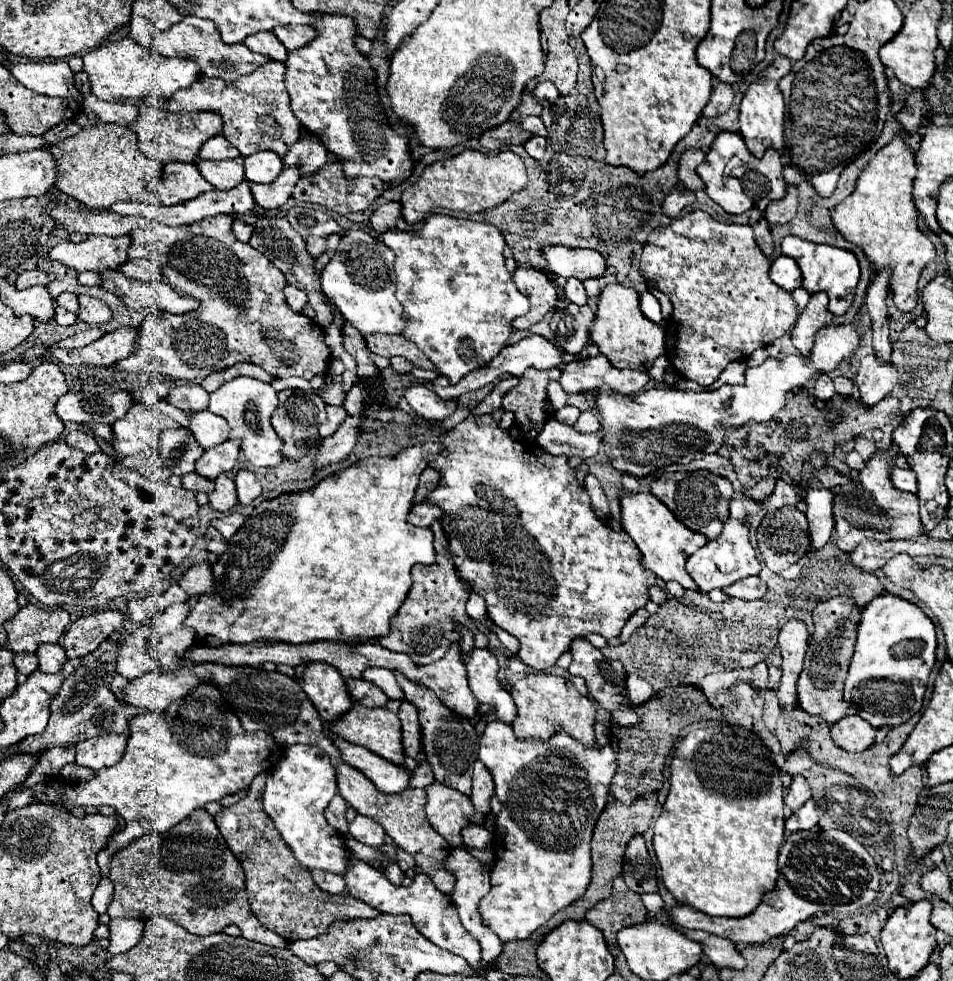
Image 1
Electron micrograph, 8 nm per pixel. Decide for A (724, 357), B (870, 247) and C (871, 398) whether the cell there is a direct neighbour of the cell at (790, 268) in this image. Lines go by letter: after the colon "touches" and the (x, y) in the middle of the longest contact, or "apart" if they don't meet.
A: touches (775, 282)
B: apart
C: apart

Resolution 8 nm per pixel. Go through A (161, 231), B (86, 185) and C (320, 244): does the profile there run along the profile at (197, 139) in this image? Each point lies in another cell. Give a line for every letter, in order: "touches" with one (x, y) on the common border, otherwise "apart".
A: apart
B: touches (140, 150)
C: apart

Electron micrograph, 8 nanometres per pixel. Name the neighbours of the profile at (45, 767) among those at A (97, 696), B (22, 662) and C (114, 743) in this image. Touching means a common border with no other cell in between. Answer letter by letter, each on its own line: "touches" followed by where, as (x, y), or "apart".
A: touches (57, 746)
B: apart
C: touches (75, 753)

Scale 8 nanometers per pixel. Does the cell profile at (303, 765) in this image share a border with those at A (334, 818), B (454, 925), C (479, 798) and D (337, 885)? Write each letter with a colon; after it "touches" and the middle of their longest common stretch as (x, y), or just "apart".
A: touches (326, 818)
B: touches (349, 865)
C: apart
D: touches (329, 871)

